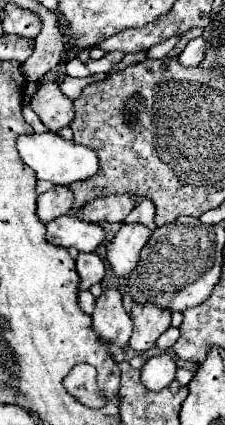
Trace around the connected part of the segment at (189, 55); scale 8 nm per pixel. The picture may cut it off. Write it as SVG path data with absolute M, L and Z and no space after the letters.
M196 37L186 45L186 49L180 53L178 59L180 63L186 63L186 67L192 67L204 59L204 53L206 53L206 41L202 37Z

